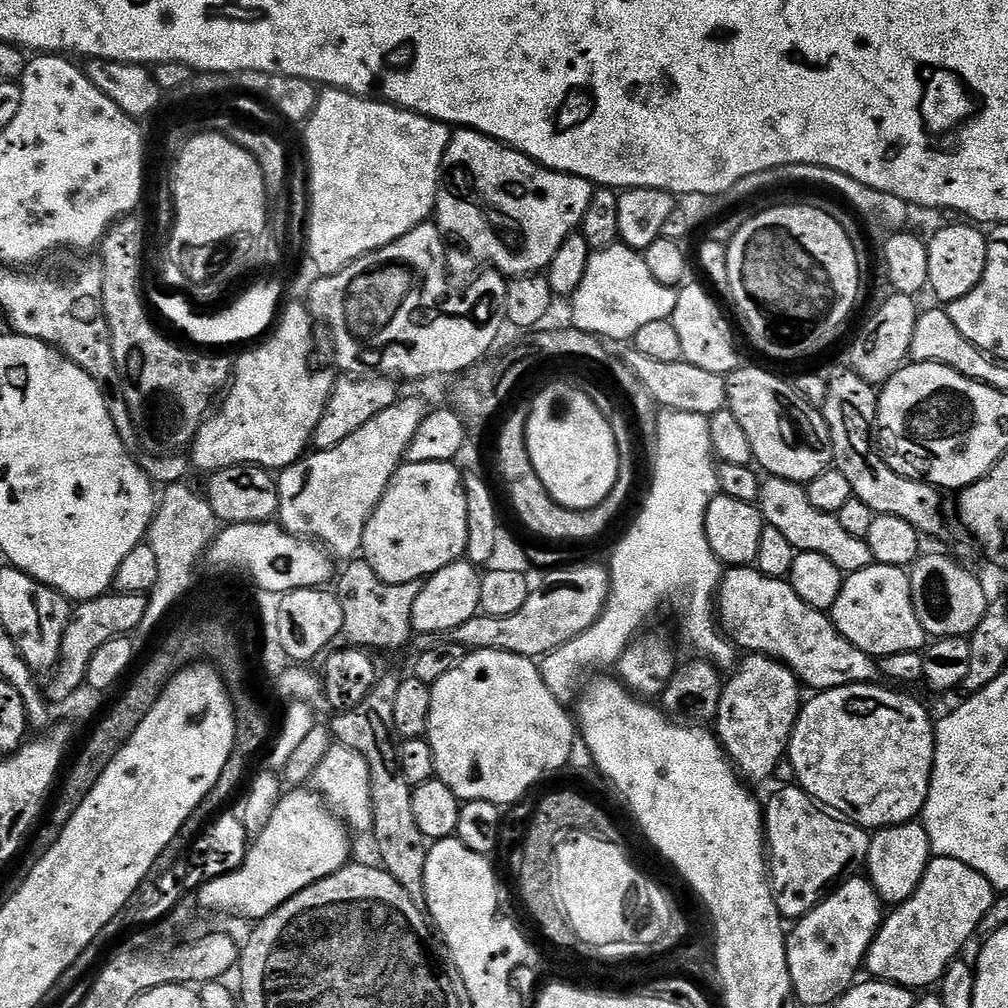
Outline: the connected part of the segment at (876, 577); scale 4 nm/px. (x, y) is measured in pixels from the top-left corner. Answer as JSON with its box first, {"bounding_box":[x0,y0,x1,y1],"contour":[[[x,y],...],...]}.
{"bounding_box":[830,562,926,658],"contour":[[[873,562],[866,570],[847,573],[830,615],[840,633],[873,658],[920,652],[926,644],[924,627],[914,614],[910,575],[903,568]]]}

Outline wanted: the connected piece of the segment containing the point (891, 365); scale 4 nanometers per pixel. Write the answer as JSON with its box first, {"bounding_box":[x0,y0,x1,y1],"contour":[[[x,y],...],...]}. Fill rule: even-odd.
{"bounding_box":[848,295,918,386],"contour":[[[889,295],[889,300],[865,322],[852,344],[848,356],[852,359],[851,371],[873,386],[883,386],[908,360],[910,342],[914,339],[914,326],[918,315],[917,301],[910,296]]]}

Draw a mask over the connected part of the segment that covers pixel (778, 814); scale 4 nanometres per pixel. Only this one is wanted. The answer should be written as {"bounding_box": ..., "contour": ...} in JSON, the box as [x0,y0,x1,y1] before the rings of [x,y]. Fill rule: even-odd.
{"bounding_box":[763,786,870,922],"contour":[[[799,786],[775,790],[763,809],[766,859],[774,902],[785,921],[795,922],[865,867],[870,836],[859,824],[825,810]]]}

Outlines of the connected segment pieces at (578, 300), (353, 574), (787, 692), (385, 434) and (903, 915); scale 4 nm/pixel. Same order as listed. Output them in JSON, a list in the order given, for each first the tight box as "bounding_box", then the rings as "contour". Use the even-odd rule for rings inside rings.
[{"bounding_box":[570,242,677,341],"contour":[[[617,242],[589,255],[586,274],[570,298],[572,327],[579,332],[591,332],[605,341],[616,340],[619,336],[635,338],[642,326],[671,317],[677,295],[676,288],[660,284],[658,278],[650,274],[650,266],[646,266],[643,255],[637,249]]]},{"bounding_box":[334,558,421,652],"contour":[[[363,558],[353,559],[343,566],[345,568],[342,568],[334,584],[344,619],[344,624],[338,630],[339,635],[344,635],[343,643],[363,650],[377,648],[380,652],[396,652],[399,648],[406,647],[408,639],[413,639],[414,636],[412,611],[414,598],[418,598],[420,593],[421,581],[405,584],[382,582],[382,578],[374,574],[372,567]]]},{"bounding_box":[714,654,802,781],"contour":[[[748,654],[743,658],[736,673],[723,681],[714,731],[733,768],[745,781],[771,781],[778,762],[785,759],[788,739],[800,715],[802,685],[786,665],[771,656]]]},{"bounding_box":[277,397,427,560],"contour":[[[418,397],[397,399],[394,406],[387,407],[382,413],[375,415],[338,446],[313,451],[283,469],[277,479],[280,500],[278,520],[281,527],[292,535],[320,541],[335,557],[340,556],[342,560],[353,559],[363,549],[365,526],[370,514],[381,501],[390,478],[405,461],[409,444],[427,413],[427,403]]]},{"bounding_box":[866,856,997,990],"contour":[[[933,856],[922,874],[922,882],[914,890],[914,894],[904,903],[895,905],[892,912],[883,917],[882,923],[872,944],[868,947],[866,957],[866,972],[869,977],[885,980],[891,984],[900,984],[903,988],[913,990],[928,990],[931,986],[939,985],[944,978],[946,966],[961,955],[960,952],[968,944],[972,935],[980,932],[980,923],[996,901],[997,891],[992,887],[978,870],[970,870],[966,862],[958,862],[954,858]]]}]

